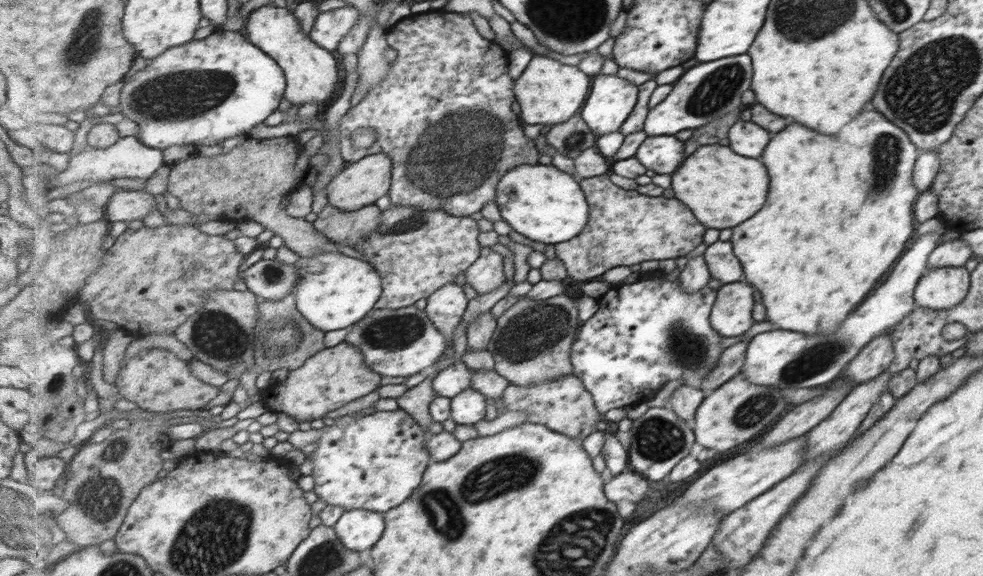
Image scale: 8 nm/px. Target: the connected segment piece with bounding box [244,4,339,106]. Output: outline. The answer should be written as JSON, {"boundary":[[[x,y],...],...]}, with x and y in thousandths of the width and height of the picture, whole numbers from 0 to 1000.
{"boundary":[[[268,9],[253,24],[248,57],[264,87],[279,101],[291,128],[291,170],[296,181],[334,177],[345,146],[345,118],[341,97],[307,50],[307,40],[291,12]]]}

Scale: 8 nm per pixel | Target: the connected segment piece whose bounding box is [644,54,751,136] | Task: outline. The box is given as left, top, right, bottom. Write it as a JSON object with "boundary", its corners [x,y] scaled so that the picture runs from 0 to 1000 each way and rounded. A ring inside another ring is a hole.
{"boundary":[[[762,97],[731,101],[731,108],[715,108],[703,116],[686,144],[686,155],[668,188],[659,198],[655,227],[659,236],[691,233],[693,226],[705,226],[746,194],[752,184],[754,163],[762,153],[764,111]]]}

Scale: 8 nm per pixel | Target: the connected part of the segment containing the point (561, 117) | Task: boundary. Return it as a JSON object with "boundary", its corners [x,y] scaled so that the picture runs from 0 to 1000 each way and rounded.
{"boundary":[[[543,94],[535,120],[525,139],[523,161],[528,172],[530,203],[535,215],[542,219],[571,217],[590,196],[601,160],[601,132],[588,113],[571,111],[554,95]]]}

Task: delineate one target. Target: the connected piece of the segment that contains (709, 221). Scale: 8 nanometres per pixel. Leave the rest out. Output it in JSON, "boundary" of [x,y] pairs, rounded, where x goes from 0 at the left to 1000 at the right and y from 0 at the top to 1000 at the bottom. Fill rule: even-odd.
{"boundary":[[[711,253],[699,281],[695,281],[695,295],[685,302],[685,330],[693,351],[699,351],[699,358],[707,365],[707,378],[711,378],[715,392],[745,398],[766,375],[778,351],[780,299],[774,281],[750,271],[740,253]]]}

